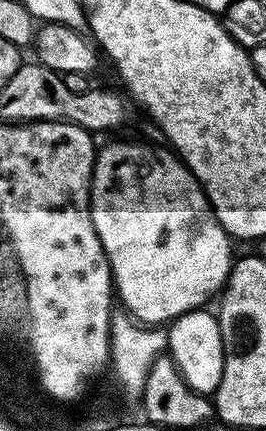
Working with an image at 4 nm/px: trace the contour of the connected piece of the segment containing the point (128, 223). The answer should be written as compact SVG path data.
M129 141L102 149L100 146L91 182L89 214L109 260L116 300L136 322L150 327L164 326L192 309L208 306L208 301L224 290L235 260L235 252L229 246L231 238L217 222L205 190L176 152L165 149L132 145Z

